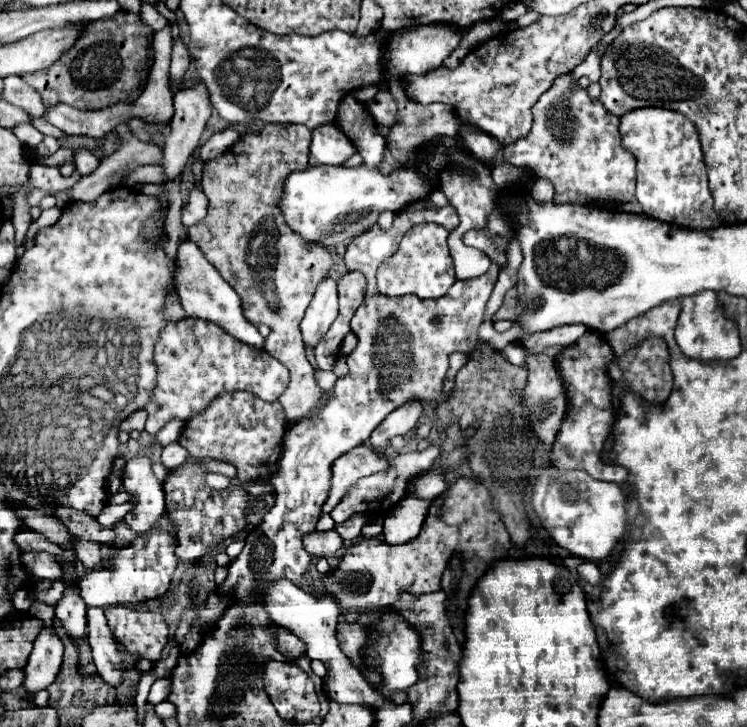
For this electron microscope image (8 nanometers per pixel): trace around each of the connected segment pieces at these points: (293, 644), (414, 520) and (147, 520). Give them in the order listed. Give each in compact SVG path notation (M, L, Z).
M278 628L278 650L290 660L296 660L304 654L306 648L300 644L300 640L294 634L286 632L286 628Z
M414 496L402 498L394 508L384 512L384 540L388 544L406 544L418 536L422 522L426 518L430 500L420 500Z
M146 456L126 462L122 486L130 494L132 502L132 518L128 518L128 526L136 534L156 528L158 518L164 514L164 490L162 482L152 474L152 462Z

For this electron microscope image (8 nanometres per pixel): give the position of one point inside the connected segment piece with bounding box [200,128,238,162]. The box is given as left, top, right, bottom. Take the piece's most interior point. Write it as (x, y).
(217, 143)

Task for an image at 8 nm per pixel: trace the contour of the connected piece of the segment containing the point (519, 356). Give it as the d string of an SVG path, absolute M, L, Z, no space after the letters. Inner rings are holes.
M510 344L502 350L502 354L506 356L506 360L510 360L516 366L524 366L526 362L526 350L520 344Z

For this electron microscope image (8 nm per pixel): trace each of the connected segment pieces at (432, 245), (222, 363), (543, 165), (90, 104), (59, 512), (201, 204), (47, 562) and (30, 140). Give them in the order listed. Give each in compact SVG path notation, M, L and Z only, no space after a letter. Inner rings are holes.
M416 224L406 232L394 256L378 266L378 290L388 296L416 294L420 298L440 298L456 282L454 264L448 248L448 230L440 224Z
M184 318L170 322L154 348L154 362L158 366L158 380L154 388L154 402L146 404L148 420L146 432L156 434L172 418L188 422L190 416L204 412L218 396L226 392L250 392L264 401L274 402L288 388L290 374L266 350L252 348L230 336L216 324L206 320Z
M570 74L558 76L554 80L552 88L540 96L540 100L532 106L534 122L532 130L528 136L514 140L512 144L504 146L504 160L514 164L516 168L528 170L534 178L546 178L554 184L554 204L594 204L602 206L604 210L610 212L632 212L640 214L642 208L634 196L634 186L636 186L636 160L630 152L626 152L620 144L618 136L618 124L620 118L606 112L600 100L592 100L584 88L580 88L578 80L574 80ZM566 102L566 112L562 112L560 120L550 120L550 108L552 104L562 104Z
M120 10L112 18L82 24L72 48L68 48L50 68L24 74L22 80L42 96L44 106L64 102L80 110L94 110L116 102L136 100L144 90L152 66L152 36L152 30L142 24L138 14Z
M56 508L56 516L64 522L68 532L78 540L92 540L104 546L114 544L114 530L102 528L96 518L86 516L86 512L74 512L72 508Z
M192 188L188 204L182 208L182 224L184 226L198 224L202 218L206 218L206 208L208 208L208 200L204 192L198 188Z
M44 552L24 554L24 560L26 560L26 566L30 568L30 574L34 578L46 578L46 580L54 582L54 580L60 580L64 576L60 564L50 554L44 554Z
M20 124L20 126L16 126L12 132L16 134L16 138L18 138L26 148L38 146L38 144L42 142L42 138L44 138L32 124Z

